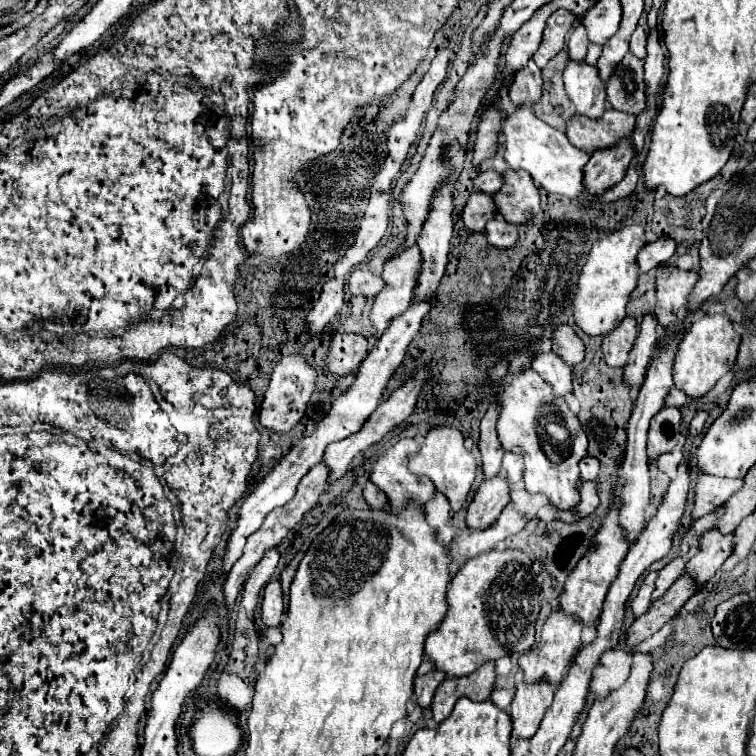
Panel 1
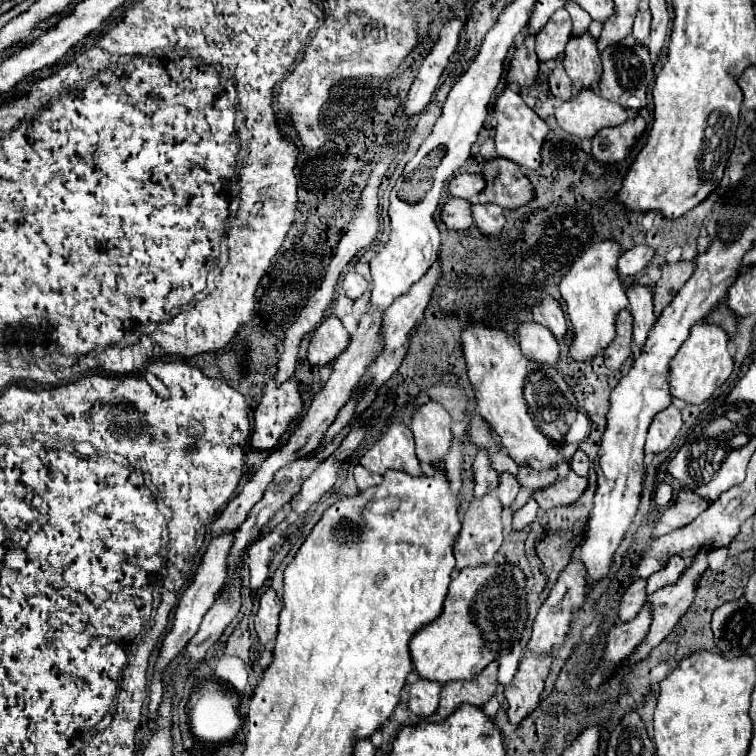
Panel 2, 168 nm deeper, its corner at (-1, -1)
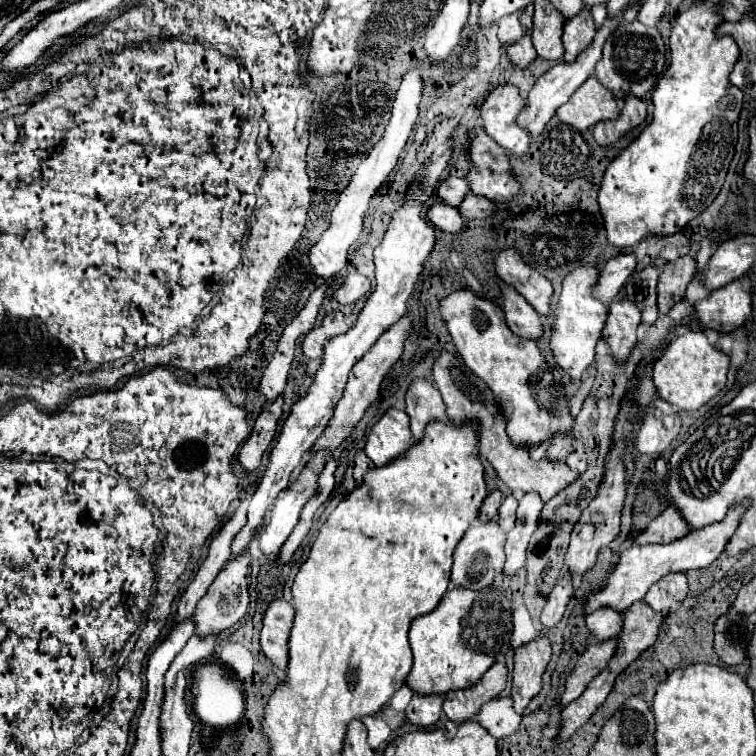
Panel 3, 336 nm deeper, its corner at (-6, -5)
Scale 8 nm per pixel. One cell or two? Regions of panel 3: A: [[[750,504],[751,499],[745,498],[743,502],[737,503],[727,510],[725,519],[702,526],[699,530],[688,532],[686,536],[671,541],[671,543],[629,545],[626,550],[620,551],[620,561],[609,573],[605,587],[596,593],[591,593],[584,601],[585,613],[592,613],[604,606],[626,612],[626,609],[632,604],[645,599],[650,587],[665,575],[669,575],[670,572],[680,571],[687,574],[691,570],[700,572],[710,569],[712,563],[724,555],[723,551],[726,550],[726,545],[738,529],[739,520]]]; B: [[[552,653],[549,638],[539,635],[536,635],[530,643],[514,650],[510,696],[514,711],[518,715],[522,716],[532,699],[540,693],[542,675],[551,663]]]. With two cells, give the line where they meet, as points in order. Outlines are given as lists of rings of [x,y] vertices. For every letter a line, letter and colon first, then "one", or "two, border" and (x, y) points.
A: one
B: one

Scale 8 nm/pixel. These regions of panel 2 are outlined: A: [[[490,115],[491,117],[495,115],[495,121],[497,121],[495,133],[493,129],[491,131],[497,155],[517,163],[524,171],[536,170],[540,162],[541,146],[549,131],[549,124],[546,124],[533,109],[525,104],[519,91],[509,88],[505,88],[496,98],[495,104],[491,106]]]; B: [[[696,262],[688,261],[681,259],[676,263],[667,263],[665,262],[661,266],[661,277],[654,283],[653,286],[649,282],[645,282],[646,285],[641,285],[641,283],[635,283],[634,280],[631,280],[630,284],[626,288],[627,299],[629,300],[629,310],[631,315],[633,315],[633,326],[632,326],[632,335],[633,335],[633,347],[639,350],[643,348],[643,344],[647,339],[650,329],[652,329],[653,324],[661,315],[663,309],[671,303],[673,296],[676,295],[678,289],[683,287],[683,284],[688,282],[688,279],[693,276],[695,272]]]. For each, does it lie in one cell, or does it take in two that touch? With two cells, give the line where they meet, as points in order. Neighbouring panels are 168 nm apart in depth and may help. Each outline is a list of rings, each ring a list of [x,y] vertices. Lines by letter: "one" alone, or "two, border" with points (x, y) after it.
A: one
B: two, border (652, 286), (653, 311), (657, 318)

